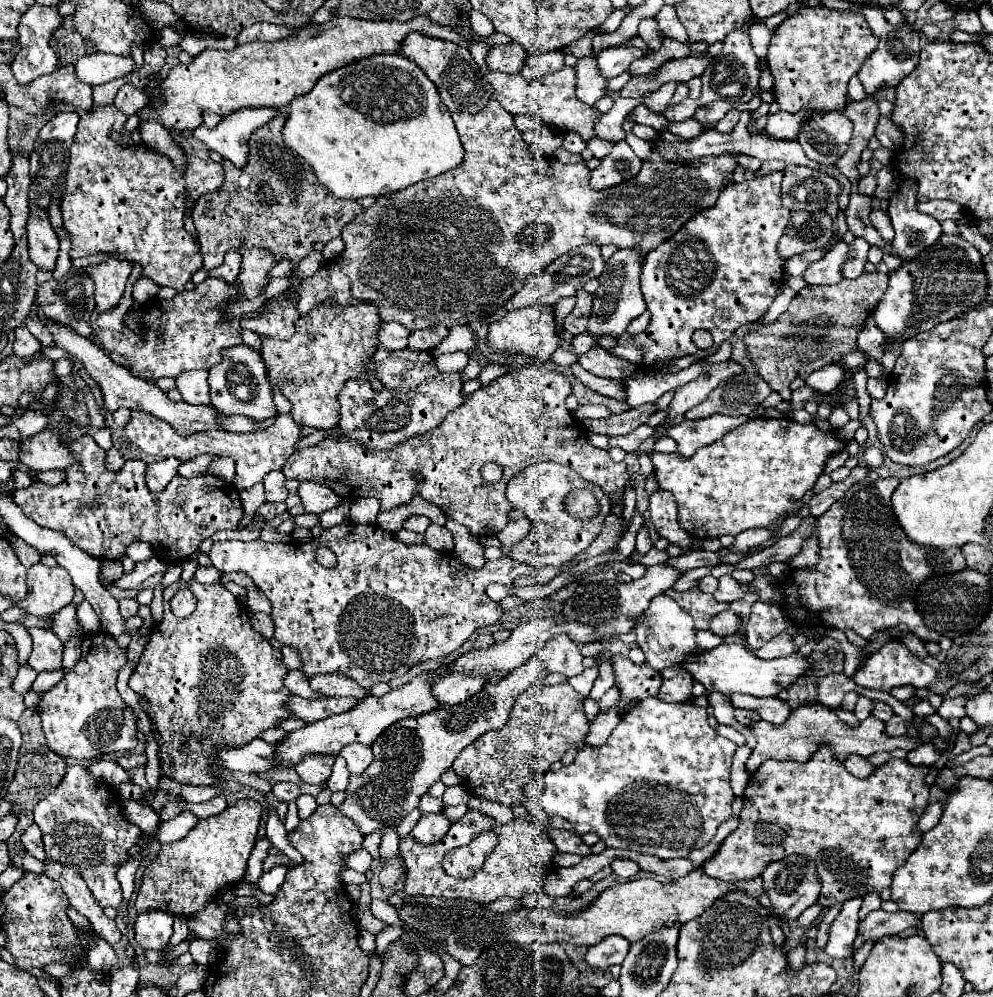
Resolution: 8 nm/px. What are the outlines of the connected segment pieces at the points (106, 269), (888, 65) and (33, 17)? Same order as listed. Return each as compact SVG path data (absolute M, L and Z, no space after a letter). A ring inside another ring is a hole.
M108 260L102 262L94 268L86 268L86 272L94 278L96 290L94 290L94 300L96 300L96 310L100 314L114 310L124 296L126 280L132 272L132 264L126 260Z
M866 6L866 8L862 8L862 14L864 14L868 26L872 28L872 32L878 38L878 48L862 64L858 78L860 78L866 94L874 94L882 86L896 86L896 82L900 82L900 78L904 78L906 74L910 74L916 68L918 54L920 54L920 36L912 28L912 24L892 26L884 18L882 8L878 8L878 6Z
M30 6L22 18L20 18L20 24L18 24L18 34L20 34L20 52L16 54L14 62L10 64L12 66L12 72L14 72L14 78L18 80L20 86L28 86L32 80L36 80L38 76L44 76L44 74L52 74L56 68L58 68L58 60L56 60L56 52L50 48L48 40L52 36L52 32L60 26L62 18L58 14L58 8L52 6L52 8L46 8L46 6Z

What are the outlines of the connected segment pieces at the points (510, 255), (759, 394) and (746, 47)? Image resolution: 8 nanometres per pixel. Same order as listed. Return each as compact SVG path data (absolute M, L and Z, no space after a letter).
M562 66L562 70L536 80L502 72L490 72L486 78L494 86L488 106L478 114L452 112L456 128L462 130L462 164L438 178L422 180L398 194L378 198L372 208L346 224L342 230L346 244L342 254L334 260L326 260L314 276L302 280L298 288L288 290L288 298L298 304L300 316L320 304L348 308L368 302L378 308L382 322L398 322L408 330L428 326L452 328L488 318L526 284L528 276L544 270L558 256L582 244L614 244L618 248L638 250L640 258L646 258L650 250L672 238L690 218L714 206L738 166L740 154L706 156L706 164L694 166L692 162L666 162L666 158L654 150L654 160L644 160L640 174L632 180L606 190L594 190L590 188L590 170L583 163L568 165L532 160L512 118L516 114L528 114L540 118L556 132L576 132L586 140L594 138L594 124L602 114L576 98L576 68Z
M742 372L722 382L718 390L714 390L710 398L706 398L706 402L702 402L700 406L694 406L684 416L688 420L706 418L712 414L728 414L728 416L746 414L748 416L770 392L772 388L758 374Z
M756 20L752 24L744 24L738 30L732 30L732 34L728 34L724 38L724 48L722 52L710 62L710 66L706 66L704 74L702 74L702 96L698 98L700 104L710 104L714 100L718 100L718 96L722 98L732 98L732 96L740 96L744 88L754 90L758 86L758 78L760 78L760 70L756 68L758 58L754 56L750 43L749 32L754 24L764 24L764 20Z

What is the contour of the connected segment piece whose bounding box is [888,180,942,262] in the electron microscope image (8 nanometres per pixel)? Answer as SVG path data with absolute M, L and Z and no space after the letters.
M900 182L896 194L890 198L888 216L896 230L892 240L894 252L904 260L914 260L930 242L942 236L942 226L936 218L918 212L916 208L916 182Z

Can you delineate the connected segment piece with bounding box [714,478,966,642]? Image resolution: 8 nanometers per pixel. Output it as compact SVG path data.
M864 478L850 486L816 522L820 560L814 568L788 570L784 578L756 574L748 586L736 582L732 576L722 576L714 598L718 602L734 602L748 592L756 592L762 602L782 608L788 620L786 632L792 636L804 628L836 628L842 632L854 630L868 640L876 630L906 624L918 638L938 642L940 634L930 630L918 614L914 602L916 588L934 576L964 570L966 560L960 548L924 548L906 538L890 506L892 490L898 484L898 478Z

